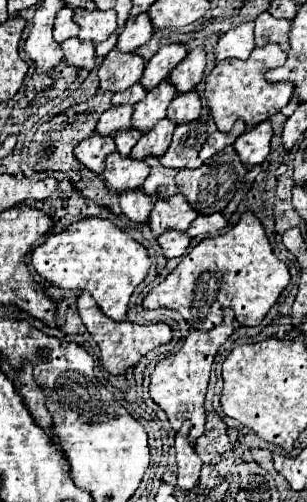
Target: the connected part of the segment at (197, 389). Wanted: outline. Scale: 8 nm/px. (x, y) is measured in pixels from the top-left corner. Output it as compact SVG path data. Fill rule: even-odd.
M231 309L225 311L225 319L221 325L217 325L211 331L199 331L193 329L189 333L189 337L185 339L183 347L171 355L165 357L163 361L159 361L151 373L151 383L149 383L149 393L151 399L167 413L171 427L177 431L183 421L191 421L191 439L197 439L199 435L203 435L203 423L205 423L205 409L203 409L203 401L205 401L205 391L207 391L207 383L209 383L209 373L211 373L211 363L217 355L217 349L229 339L229 335L235 331L233 327L235 315Z

